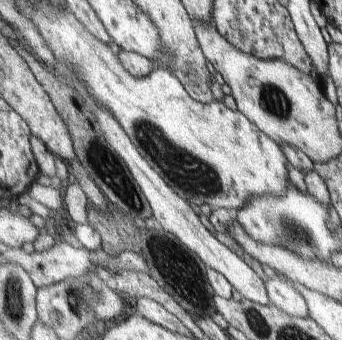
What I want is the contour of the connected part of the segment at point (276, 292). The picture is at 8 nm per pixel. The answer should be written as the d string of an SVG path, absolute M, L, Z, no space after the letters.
M275 276L265 282L268 299L276 308L297 318L307 318L308 307L302 295L292 287L289 281Z

